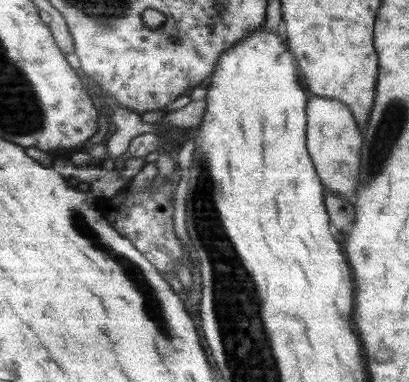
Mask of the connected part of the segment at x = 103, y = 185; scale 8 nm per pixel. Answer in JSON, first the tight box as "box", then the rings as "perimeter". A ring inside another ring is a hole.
{"box":[52,157,147,202],"perimeter":[[[57,157],[53,161],[52,167],[59,170],[68,179],[74,178],[78,182],[87,182],[89,184],[89,191],[93,192],[102,202],[106,202],[115,197],[120,189],[125,189],[128,183],[147,165],[146,157],[127,157],[118,162],[115,169],[107,171],[101,168],[101,165],[97,165],[94,168],[91,166],[78,166],[74,165],[70,160],[65,161],[60,157]]]}

